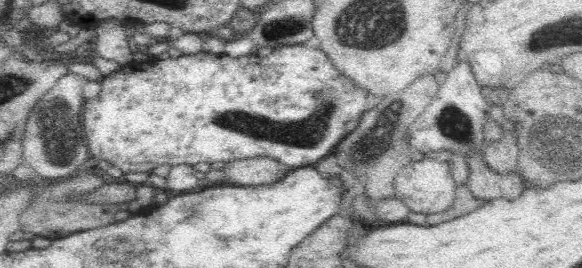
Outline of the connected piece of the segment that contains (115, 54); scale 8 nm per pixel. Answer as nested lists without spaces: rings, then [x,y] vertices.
[[[109,18],[98,21],[93,26],[96,29],[95,37],[97,37],[95,50],[103,59],[113,60],[126,66],[138,58],[132,42],[125,34],[126,26],[119,20]]]

